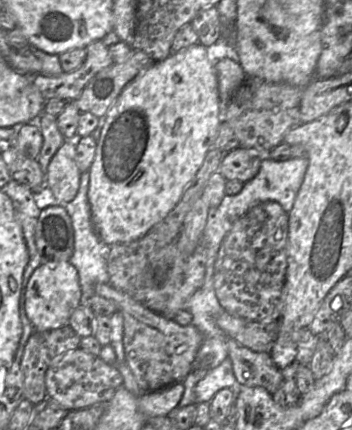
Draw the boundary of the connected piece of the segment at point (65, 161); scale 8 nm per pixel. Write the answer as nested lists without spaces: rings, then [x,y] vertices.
[[[65,140],[53,155],[45,173],[46,187],[63,207],[75,198],[79,188],[81,172],[75,155],[75,145]]]

